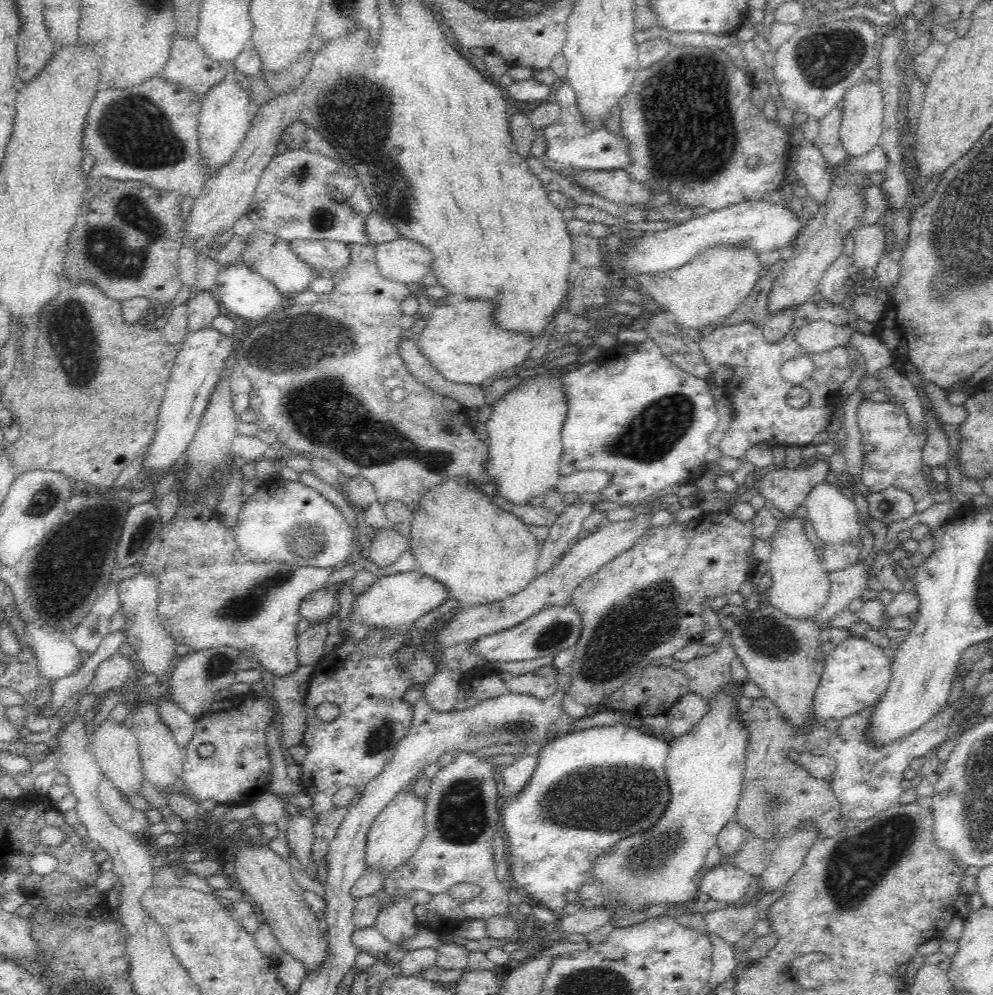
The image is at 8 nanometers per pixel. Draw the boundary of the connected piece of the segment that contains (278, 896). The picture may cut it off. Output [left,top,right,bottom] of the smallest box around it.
[232,843,329,976]

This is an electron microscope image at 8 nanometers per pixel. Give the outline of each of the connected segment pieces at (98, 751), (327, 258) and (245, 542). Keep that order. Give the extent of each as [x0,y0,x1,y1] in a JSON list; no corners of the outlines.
[[90,718,147,794],[290,240,350,271],[232,478,356,568]]

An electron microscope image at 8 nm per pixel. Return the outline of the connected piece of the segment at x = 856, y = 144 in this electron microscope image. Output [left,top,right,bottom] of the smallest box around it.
[838,78,882,157]

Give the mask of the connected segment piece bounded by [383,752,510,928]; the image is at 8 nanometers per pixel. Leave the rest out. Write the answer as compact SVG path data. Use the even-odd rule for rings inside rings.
M457 752L453 755L452 762L446 766L446 768L435 769L431 772L431 784L430 789L427 795L427 799L425 800L425 830L426 835L424 836L423 840L420 841L420 846L418 846L417 851L410 857L410 860L403 866L400 867L395 873L392 873L386 880L384 880L383 889L388 892L393 897L407 897L410 891L426 891L431 893L432 898L426 903L416 902L414 904L414 908L412 908L412 912L415 914L416 922L424 927L430 928L438 928L440 924L448 924L448 922L462 922L463 920L468 919L480 919L480 920L490 920L494 917L503 917L504 915L510 914L510 902L509 902L509 894L506 889L500 885L500 881L496 879L496 874L494 873L495 864L494 860L492 859L492 854L494 854L494 849L492 849L492 842L494 842L495 837L497 837L497 833L500 833L500 812L496 810L496 798L498 798L498 790L496 789L496 784L494 783L494 772L496 769L490 767L490 764L485 764L482 762L483 758L476 758L471 753L468 752ZM458 884L476 884L476 886L480 886L482 891L480 894L472 898L471 900L461 902L456 898L453 898L449 890L452 886L458 886Z

